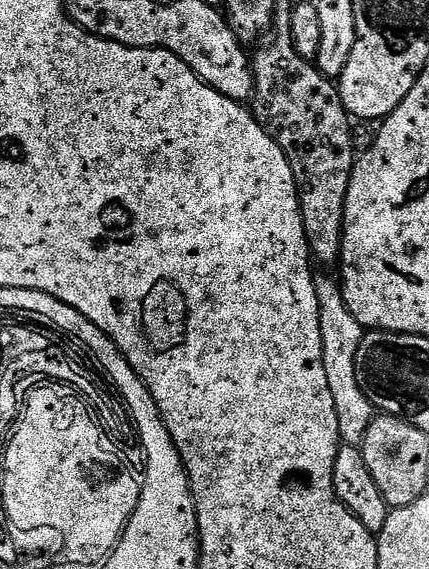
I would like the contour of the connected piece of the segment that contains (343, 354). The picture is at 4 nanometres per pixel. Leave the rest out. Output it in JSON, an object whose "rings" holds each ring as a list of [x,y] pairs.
{"rings":[[[334,277],[315,279],[319,319],[321,320],[321,348],[325,364],[325,380],[329,380],[329,392],[333,392],[333,404],[337,408],[337,424],[340,439],[348,446],[362,447],[363,437],[373,417],[371,402],[361,392],[361,384],[357,384],[355,357],[357,348],[363,339],[365,328],[349,312],[343,299],[340,283]]]}

